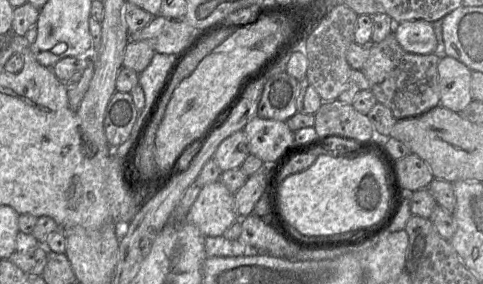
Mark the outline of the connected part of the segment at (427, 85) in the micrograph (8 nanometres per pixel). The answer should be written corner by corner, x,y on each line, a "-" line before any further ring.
394,33
389,34
381,42
370,42
367,49
368,58
361,71
368,78
370,82
370,90
375,95
377,101
388,107
397,120
419,116
440,105
438,54
422,55
407,52
400,46

